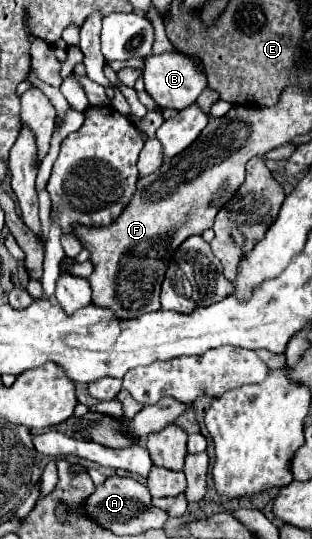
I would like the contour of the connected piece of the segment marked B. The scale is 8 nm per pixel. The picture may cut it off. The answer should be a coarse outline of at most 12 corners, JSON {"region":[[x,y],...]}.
{"region":[[178,51],[146,57],[146,91],[178,111],[200,97],[206,71]]}

